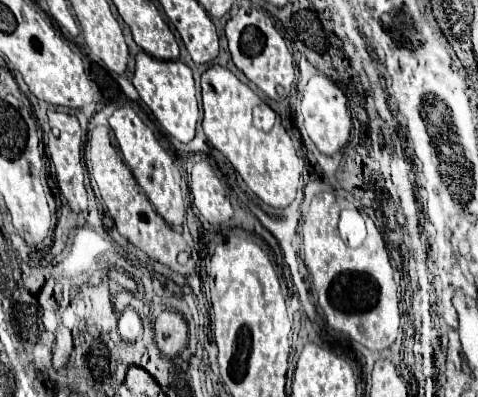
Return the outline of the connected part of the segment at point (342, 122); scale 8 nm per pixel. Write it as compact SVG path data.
M313 76L301 96L301 114L305 120L305 130L319 152L333 156L337 154L351 136L351 116L347 110L345 94L325 76Z

